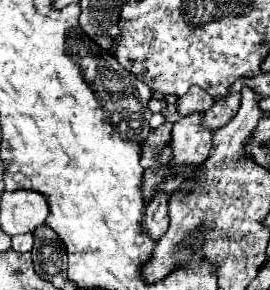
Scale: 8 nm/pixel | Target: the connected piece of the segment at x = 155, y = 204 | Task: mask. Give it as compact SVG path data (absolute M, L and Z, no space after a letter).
M158 192L148 202L142 226L146 228L144 232L148 232L148 236L152 236L154 240L162 238L168 228L168 200L170 196L166 196L166 192Z

